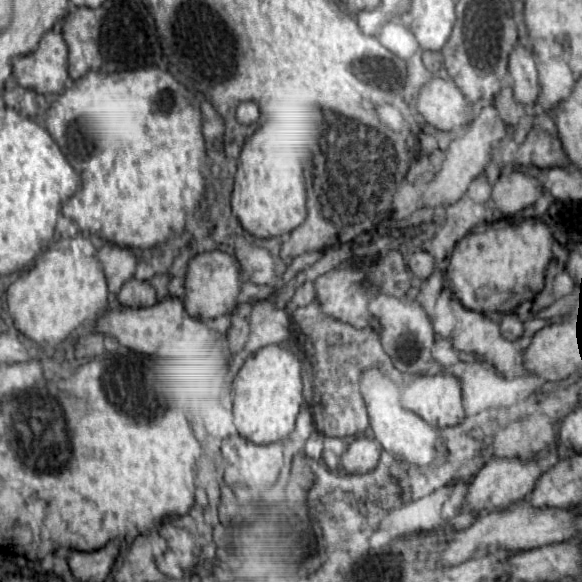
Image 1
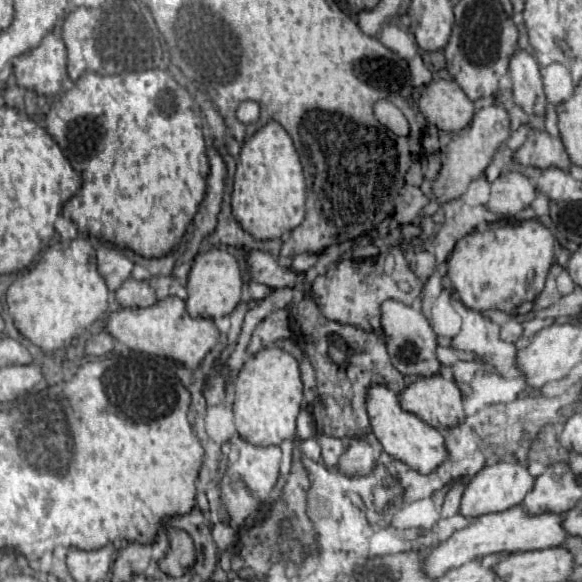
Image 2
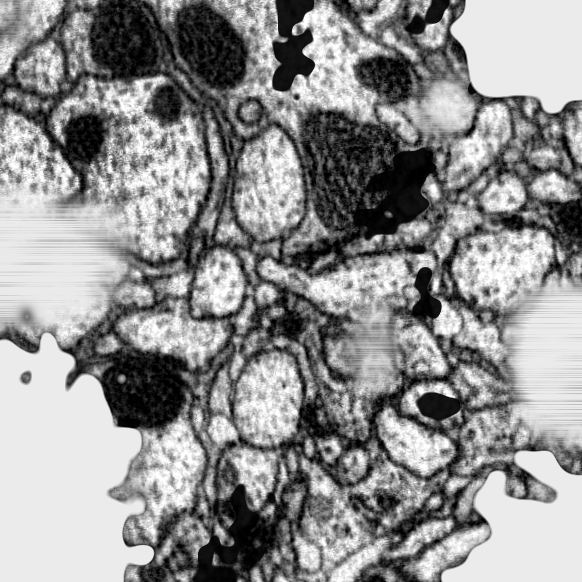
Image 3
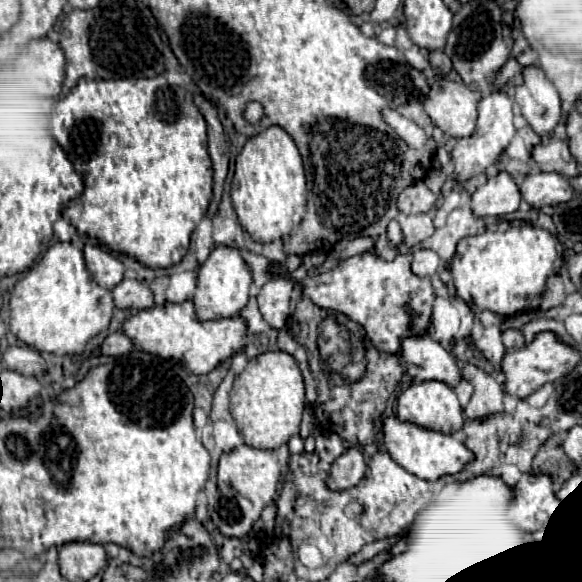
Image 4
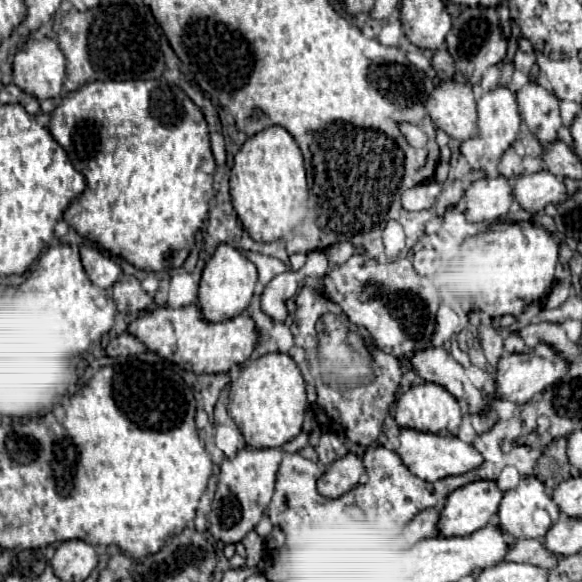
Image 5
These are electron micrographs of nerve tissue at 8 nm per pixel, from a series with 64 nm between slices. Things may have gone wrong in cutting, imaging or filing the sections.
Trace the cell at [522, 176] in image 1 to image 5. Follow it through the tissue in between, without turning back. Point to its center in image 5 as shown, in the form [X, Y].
[487, 199]

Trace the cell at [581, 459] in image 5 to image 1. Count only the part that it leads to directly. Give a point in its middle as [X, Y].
[581, 430]

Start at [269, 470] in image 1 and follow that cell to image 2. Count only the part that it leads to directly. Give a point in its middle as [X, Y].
[248, 474]

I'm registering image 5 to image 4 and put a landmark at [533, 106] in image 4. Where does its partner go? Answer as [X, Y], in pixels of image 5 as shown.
[533, 106]

